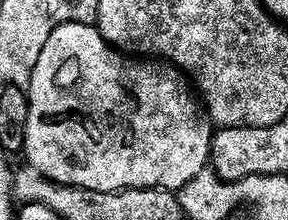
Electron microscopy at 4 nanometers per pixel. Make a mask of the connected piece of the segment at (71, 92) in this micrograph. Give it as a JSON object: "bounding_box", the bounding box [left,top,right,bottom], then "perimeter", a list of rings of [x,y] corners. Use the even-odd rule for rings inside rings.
{"bounding_box":[23,22,215,194],"perimeter":[[[68,22],[55,28],[55,32],[51,32],[51,40],[47,40],[32,74],[28,75],[27,82],[29,82],[29,86],[27,85],[29,119],[27,120],[27,140],[23,154],[24,157],[29,157],[26,158],[28,165],[36,168],[44,178],[50,178],[58,186],[78,186],[84,190],[94,190],[104,194],[116,190],[152,190],[154,188],[180,192],[190,182],[194,182],[199,175],[206,173],[207,167],[210,165],[215,127],[209,121],[208,113],[203,112],[199,105],[198,95],[191,89],[188,77],[176,66],[166,64],[164,61],[138,60],[136,57],[126,56],[105,41],[105,37],[101,35],[96,25],[84,26]]]}

